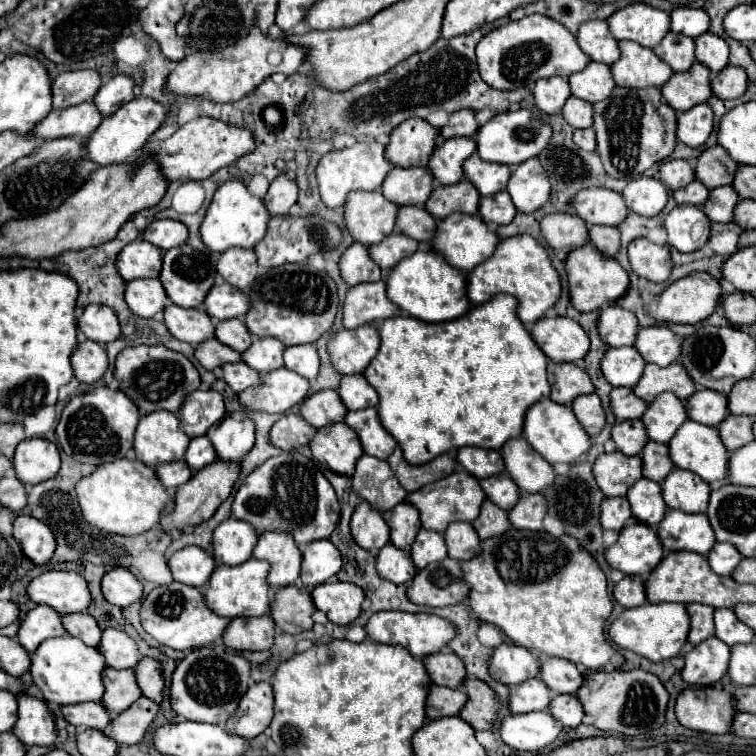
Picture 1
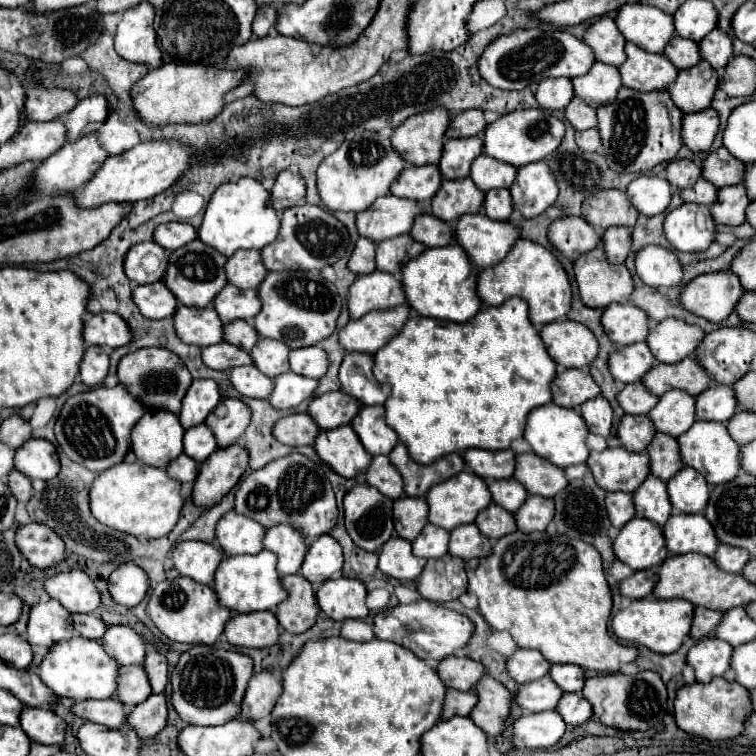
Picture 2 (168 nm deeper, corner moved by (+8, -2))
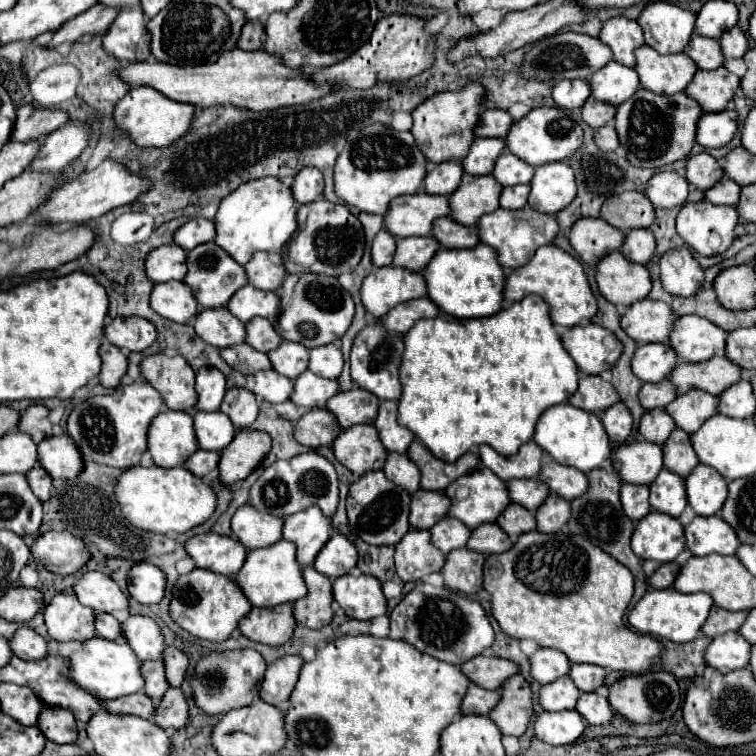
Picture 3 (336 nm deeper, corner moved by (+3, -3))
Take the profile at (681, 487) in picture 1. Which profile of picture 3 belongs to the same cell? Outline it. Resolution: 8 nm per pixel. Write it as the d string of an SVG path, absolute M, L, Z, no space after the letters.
M700 463L686 477L688 505L696 511L696 515L716 515L726 499L726 493L726 479L708 465Z

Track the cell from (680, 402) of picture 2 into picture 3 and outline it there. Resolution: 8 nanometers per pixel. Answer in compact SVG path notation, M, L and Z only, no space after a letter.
M692 389L684 395L678 395L668 407L668 415L674 419L676 427L684 429L686 433L694 433L702 423L716 413L718 397L708 395L706 391Z

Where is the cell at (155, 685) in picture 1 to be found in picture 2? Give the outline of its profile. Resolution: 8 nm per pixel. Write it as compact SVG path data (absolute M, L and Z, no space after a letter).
M149 652L145 658L145 670L149 674L149 682L153 692L163 692L167 684L167 658L161 652Z

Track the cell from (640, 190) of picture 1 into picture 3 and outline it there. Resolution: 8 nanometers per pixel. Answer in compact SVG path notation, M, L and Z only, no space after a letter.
M672 171L654 173L646 183L644 195L654 209L672 209L686 203L688 181Z

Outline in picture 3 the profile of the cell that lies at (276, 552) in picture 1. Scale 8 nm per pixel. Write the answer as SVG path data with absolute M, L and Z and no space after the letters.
M310 507L302 513L284 519L282 539L296 545L296 559L302 567L312 565L318 551L330 537L330 519L322 517L318 507Z

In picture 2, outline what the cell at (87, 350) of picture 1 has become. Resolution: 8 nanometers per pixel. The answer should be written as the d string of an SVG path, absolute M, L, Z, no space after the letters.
M87 346L79 376L87 386L99 386L109 372L109 354L101 346Z

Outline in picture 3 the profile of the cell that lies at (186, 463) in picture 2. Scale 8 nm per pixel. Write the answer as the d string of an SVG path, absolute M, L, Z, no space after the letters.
M198 449L194 455L188 457L188 461L186 461L184 467L190 473L194 473L196 477L204 477L204 475L208 475L210 471L214 471L218 467L218 459L220 459L218 453L208 453L208 451Z

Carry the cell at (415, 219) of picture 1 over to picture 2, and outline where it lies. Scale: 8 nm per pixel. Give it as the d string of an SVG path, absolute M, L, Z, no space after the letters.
M433 214L417 216L411 236L425 246L447 246L455 242L453 226L443 220L437 220Z

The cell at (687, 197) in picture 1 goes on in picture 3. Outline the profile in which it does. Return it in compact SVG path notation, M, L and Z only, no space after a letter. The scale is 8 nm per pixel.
M722 177L712 189L704 191L704 199L714 205L736 205L738 193L740 193L740 185L736 185L728 177Z

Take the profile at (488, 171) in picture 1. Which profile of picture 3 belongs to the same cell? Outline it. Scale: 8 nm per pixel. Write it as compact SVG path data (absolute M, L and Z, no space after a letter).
M504 153L496 159L494 169L492 169L492 177L502 185L520 185L520 183L530 183L534 175L534 167L526 165L524 161L520 161L518 157L514 157L512 153Z

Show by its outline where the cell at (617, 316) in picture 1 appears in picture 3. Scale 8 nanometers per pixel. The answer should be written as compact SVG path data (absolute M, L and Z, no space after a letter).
M642 299L626 309L620 325L636 343L664 343L674 319L666 303Z

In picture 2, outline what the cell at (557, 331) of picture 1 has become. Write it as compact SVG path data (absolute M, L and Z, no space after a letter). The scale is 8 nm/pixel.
M573 320L545 324L541 338L553 360L563 368L589 368L599 352L595 334L585 324Z

